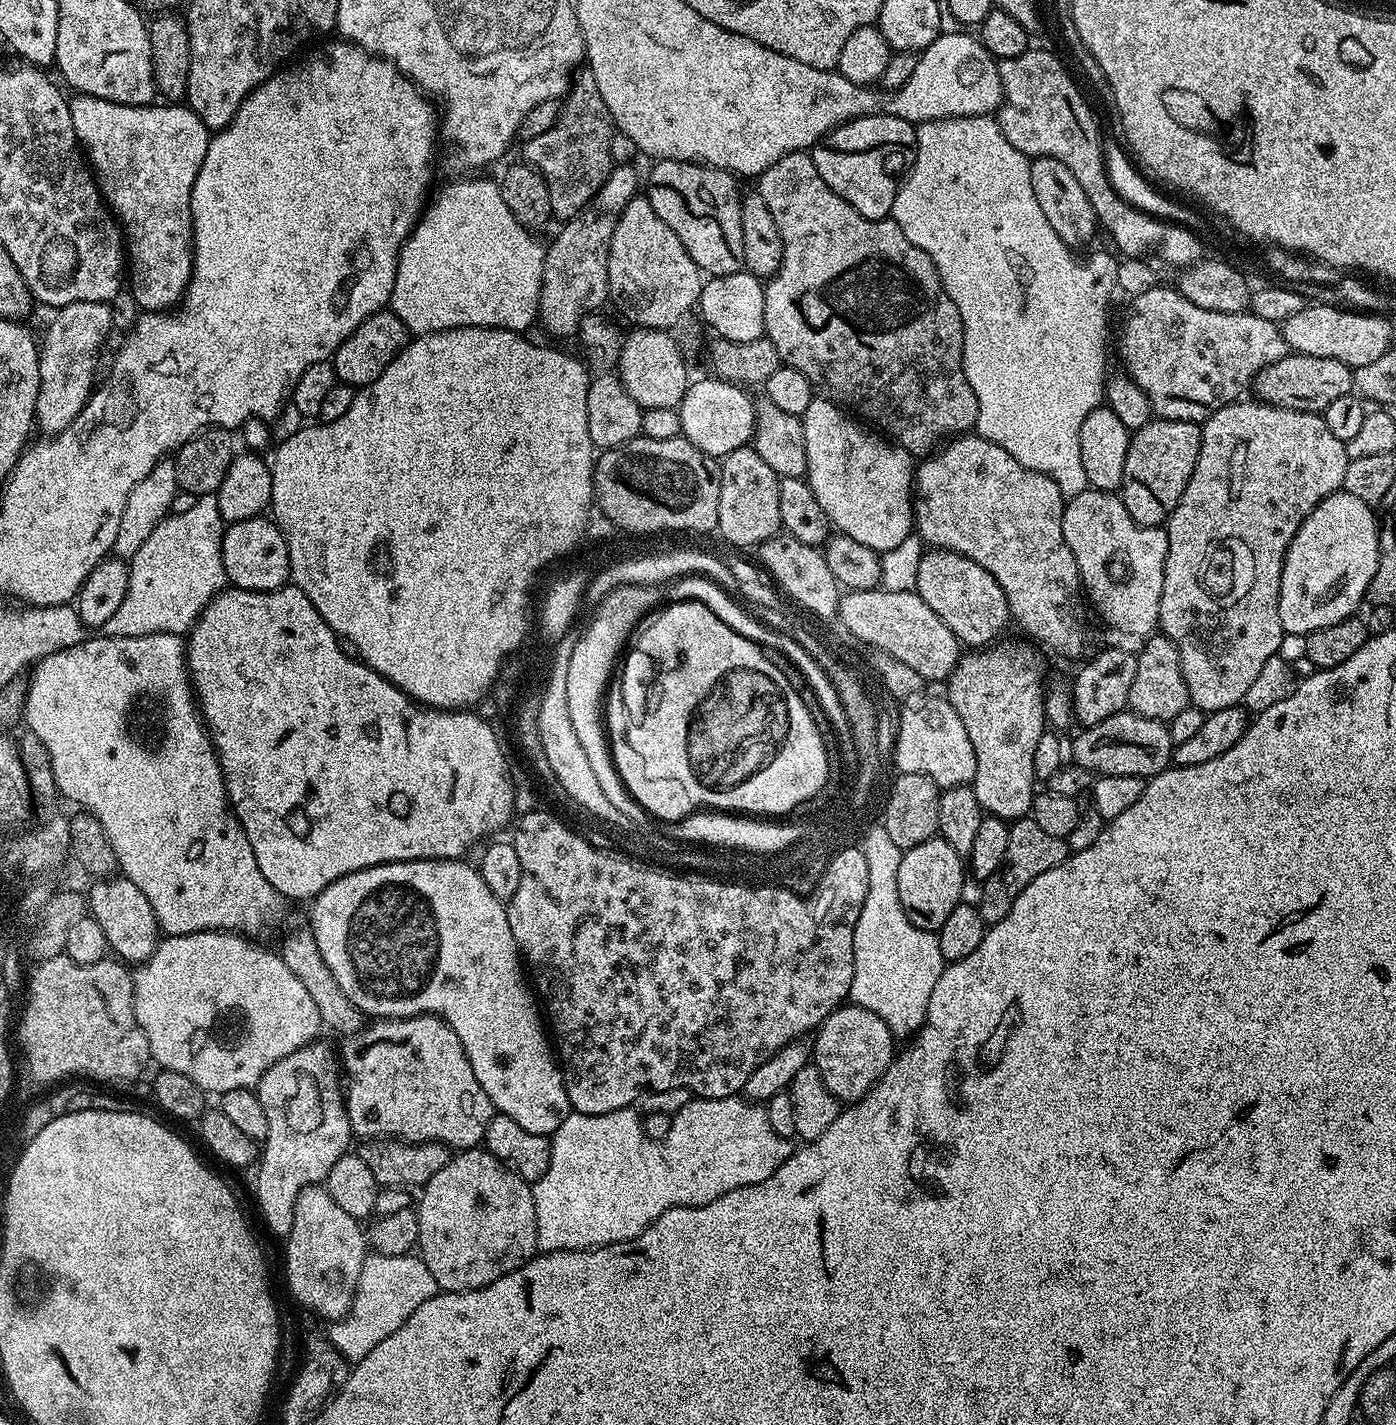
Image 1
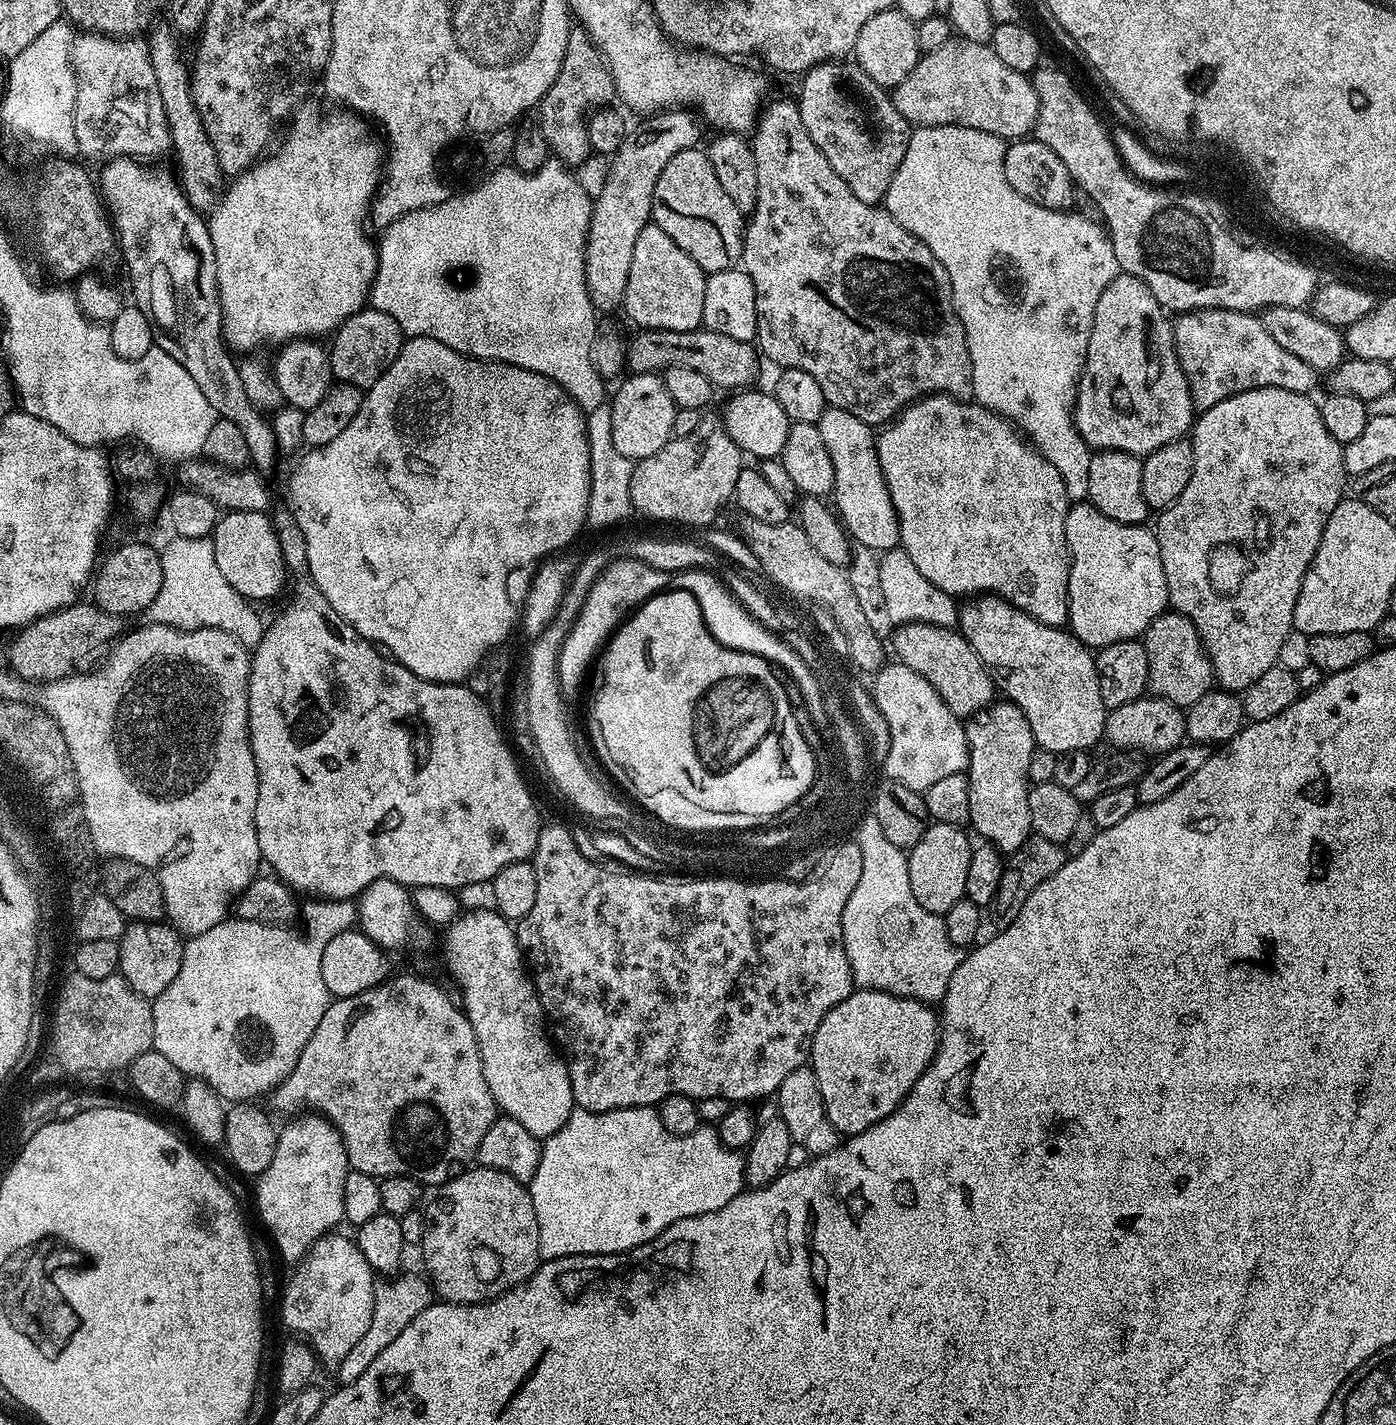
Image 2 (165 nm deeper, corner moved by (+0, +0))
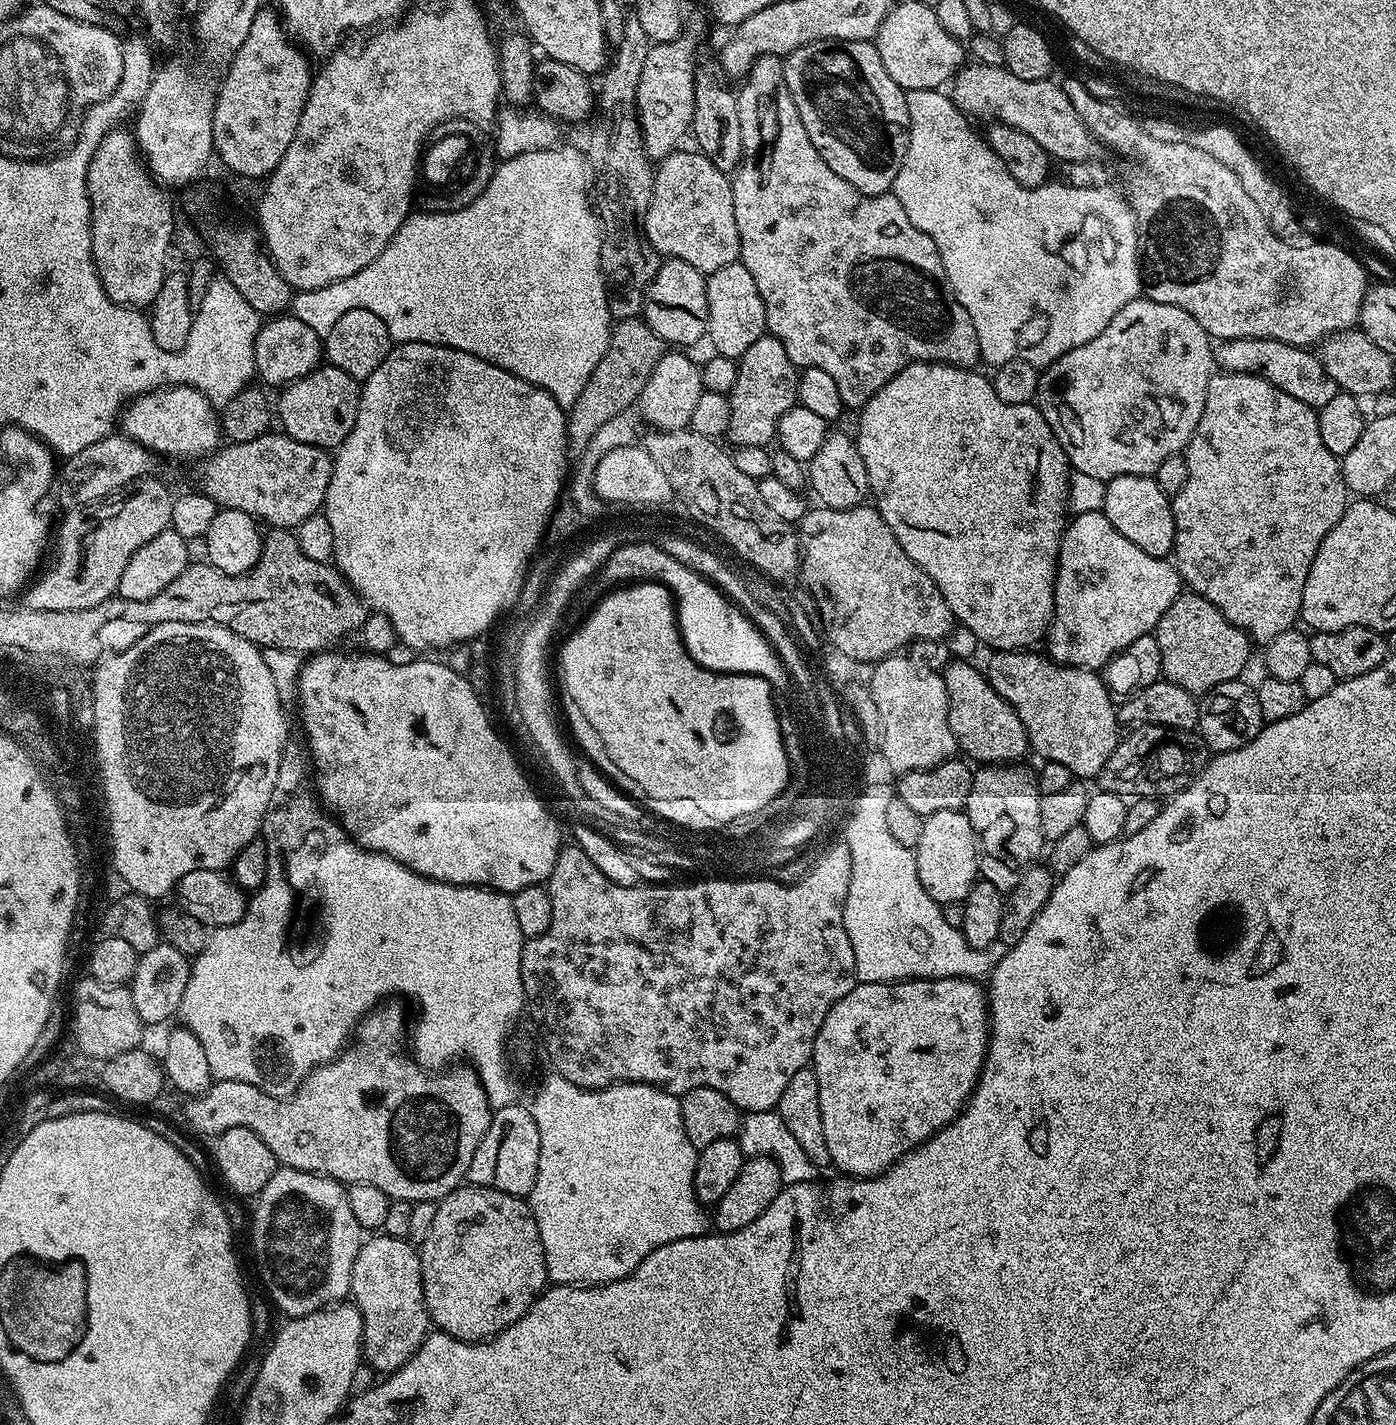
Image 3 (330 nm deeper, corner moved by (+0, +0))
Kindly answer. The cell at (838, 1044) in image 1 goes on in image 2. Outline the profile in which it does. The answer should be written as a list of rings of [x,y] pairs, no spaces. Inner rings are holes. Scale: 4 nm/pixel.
[[[860,988],[828,1011],[814,1034],[810,1067],[818,1078],[818,1090],[822,1090],[826,1114],[841,1137],[862,1134],[862,1130],[870,1130],[870,1126],[887,1118],[908,1097],[918,1078],[922,1078],[939,1045],[940,1017],[937,1009],[921,1000]]]

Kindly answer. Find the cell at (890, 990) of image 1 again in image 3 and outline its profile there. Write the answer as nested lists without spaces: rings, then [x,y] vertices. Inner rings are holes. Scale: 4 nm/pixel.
[[[872,782],[865,792],[854,822],[866,826],[866,838],[860,834],[860,852],[854,854],[868,854],[870,850],[876,860],[855,860],[852,864],[860,866],[860,876],[850,874],[850,890],[844,907],[844,925],[850,946],[854,946],[857,981],[895,984],[897,980],[987,977],[994,966],[1002,962],[1006,945],[999,939],[989,948],[975,948],[966,942],[960,929],[948,925],[942,905],[926,894],[918,878],[915,851],[897,842],[886,827],[886,809],[894,798],[893,785]]]

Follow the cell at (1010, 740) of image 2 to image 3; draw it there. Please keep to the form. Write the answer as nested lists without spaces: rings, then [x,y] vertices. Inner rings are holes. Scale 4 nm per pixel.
[[[1013,762],[977,767],[972,774],[970,798],[966,798],[963,806],[963,811],[970,818],[970,826],[974,826],[980,851],[979,875],[986,882],[994,882],[994,886],[1005,894],[1018,886],[1024,871],[1033,867],[1035,860],[1032,859],[1046,848],[1036,772],[1024,766]]]

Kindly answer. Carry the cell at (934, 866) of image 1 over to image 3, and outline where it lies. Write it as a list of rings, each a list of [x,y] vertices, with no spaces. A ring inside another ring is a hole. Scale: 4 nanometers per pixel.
[[[938,810],[938,814],[924,817],[922,838],[918,838],[915,849],[918,878],[930,894],[942,906],[963,902],[978,879],[980,857],[974,826],[963,810]]]

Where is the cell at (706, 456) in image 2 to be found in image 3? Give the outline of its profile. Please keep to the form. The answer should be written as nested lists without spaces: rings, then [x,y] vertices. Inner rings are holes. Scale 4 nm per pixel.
[[[767,334],[760,336],[758,342],[754,342],[754,346],[746,350],[746,354],[740,357],[736,369],[736,385],[727,395],[730,402],[730,422],[726,440],[729,440],[729,445],[732,446],[768,448],[776,440],[776,427],[782,414],[797,407],[800,372],[796,365],[790,362],[782,342]]]

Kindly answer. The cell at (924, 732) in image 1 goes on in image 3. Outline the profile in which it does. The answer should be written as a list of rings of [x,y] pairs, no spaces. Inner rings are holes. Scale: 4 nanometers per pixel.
[[[904,654],[885,656],[875,667],[872,690],[882,733],[878,748],[884,751],[885,762],[896,774],[903,774],[933,768],[943,760],[953,759],[957,747],[948,721],[943,675],[916,660],[907,660]]]

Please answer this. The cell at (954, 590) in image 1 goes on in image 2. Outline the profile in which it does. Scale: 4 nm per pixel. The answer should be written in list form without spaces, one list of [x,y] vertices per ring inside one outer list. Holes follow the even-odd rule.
[[[980,594],[975,598],[969,599],[963,607],[959,609],[958,630],[970,642],[970,646],[978,654],[978,658],[982,658],[982,662],[987,664],[991,669],[992,679],[1001,693],[1005,692],[1007,699],[1011,703],[1018,706],[1018,710],[1022,710],[1022,714],[1026,714],[1026,722],[1030,722],[1030,730],[1034,734],[1037,745],[1046,750],[1057,754],[1063,752],[1080,752],[1083,748],[1092,748],[1096,743],[1104,740],[1104,718],[1106,709],[1102,702],[1102,690],[1098,690],[1098,670],[1096,669],[1096,656],[1093,649],[1088,648],[1081,640],[1076,639],[1071,631],[1064,628],[1055,628],[1054,626],[1046,626],[1042,622],[1038,622],[1030,614],[1026,614],[1020,608],[1015,608],[1008,600],[1003,600],[1001,596],[993,596],[991,594]]]

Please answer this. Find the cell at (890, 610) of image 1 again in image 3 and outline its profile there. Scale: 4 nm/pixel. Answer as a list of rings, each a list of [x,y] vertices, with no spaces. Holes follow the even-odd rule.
[[[962,659],[950,663],[942,668],[942,675],[948,695],[948,721],[957,749],[984,766],[1023,761],[1023,756],[1029,755],[1030,745],[1018,714],[989,684],[987,675],[975,668],[975,663]]]

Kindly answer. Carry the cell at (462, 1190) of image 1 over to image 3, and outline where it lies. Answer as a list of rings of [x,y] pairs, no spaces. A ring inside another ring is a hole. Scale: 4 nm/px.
[[[475,1186],[456,1188],[437,1203],[434,1226],[430,1226],[430,1234],[426,1234],[418,1251],[428,1319],[439,1331],[459,1340],[484,1342],[503,1328],[509,1328],[526,1314],[528,1307],[549,1283],[542,1238],[529,1201],[502,1194],[502,1190]]]

